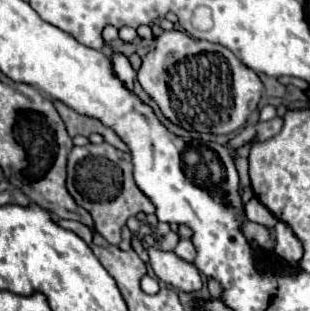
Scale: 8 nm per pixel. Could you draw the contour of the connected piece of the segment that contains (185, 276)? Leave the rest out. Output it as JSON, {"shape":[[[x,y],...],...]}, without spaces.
{"shape":[[[149,247],[147,251],[149,251],[151,267],[161,281],[169,283],[171,287],[175,287],[177,291],[183,291],[183,293],[201,291],[203,281],[193,263],[185,263],[175,253],[171,253],[171,251],[165,253],[157,247]]]}

